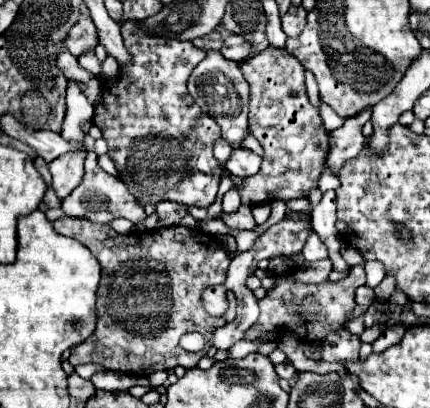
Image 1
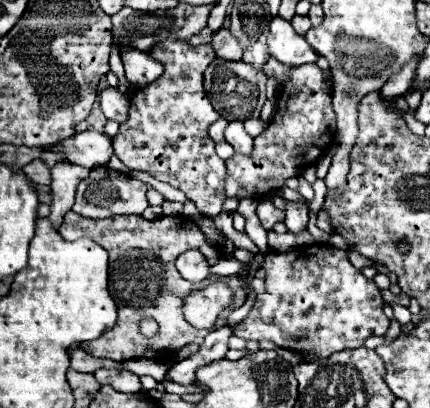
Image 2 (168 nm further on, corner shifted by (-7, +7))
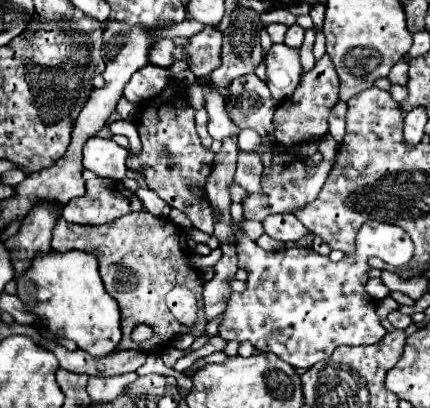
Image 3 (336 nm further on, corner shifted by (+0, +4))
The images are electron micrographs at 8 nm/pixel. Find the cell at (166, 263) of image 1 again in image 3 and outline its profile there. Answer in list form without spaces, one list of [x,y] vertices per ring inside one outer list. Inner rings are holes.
[[[147,211],[129,213],[101,227],[73,225],[73,223],[65,223],[65,219],[59,219],[53,229],[51,247],[53,251],[77,249],[97,257],[103,285],[107,293],[113,295],[121,307],[123,339],[117,351],[141,349],[153,353],[163,341],[169,341],[175,335],[183,335],[183,333],[191,333],[195,337],[201,335],[201,327],[187,327],[179,323],[165,305],[167,291],[171,291],[175,285],[185,285],[195,289],[195,281],[197,281],[197,271],[189,265],[189,257],[181,251],[181,233],[169,219],[153,217]],[[143,323],[153,329],[153,337],[145,343],[135,343],[131,339],[131,333],[137,325]]]

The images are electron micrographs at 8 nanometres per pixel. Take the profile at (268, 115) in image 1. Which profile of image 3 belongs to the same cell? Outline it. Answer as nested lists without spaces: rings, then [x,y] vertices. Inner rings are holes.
[[[325,53],[315,63],[315,67],[301,77],[297,91],[281,105],[283,113],[285,113],[285,107],[287,107],[287,121],[275,123],[277,145],[283,147],[285,151],[289,151],[291,147],[297,147],[299,143],[303,143],[307,139],[321,139],[329,131],[327,117],[329,117],[333,103],[337,103],[337,101],[339,101],[339,77],[337,77],[335,65],[331,63],[329,55]]]

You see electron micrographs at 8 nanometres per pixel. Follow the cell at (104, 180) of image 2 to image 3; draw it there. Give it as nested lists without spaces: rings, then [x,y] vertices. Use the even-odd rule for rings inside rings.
[[[91,179],[87,181],[87,193],[73,199],[61,213],[67,223],[79,225],[105,225],[127,213],[141,211],[139,197],[125,189],[117,179]]]

